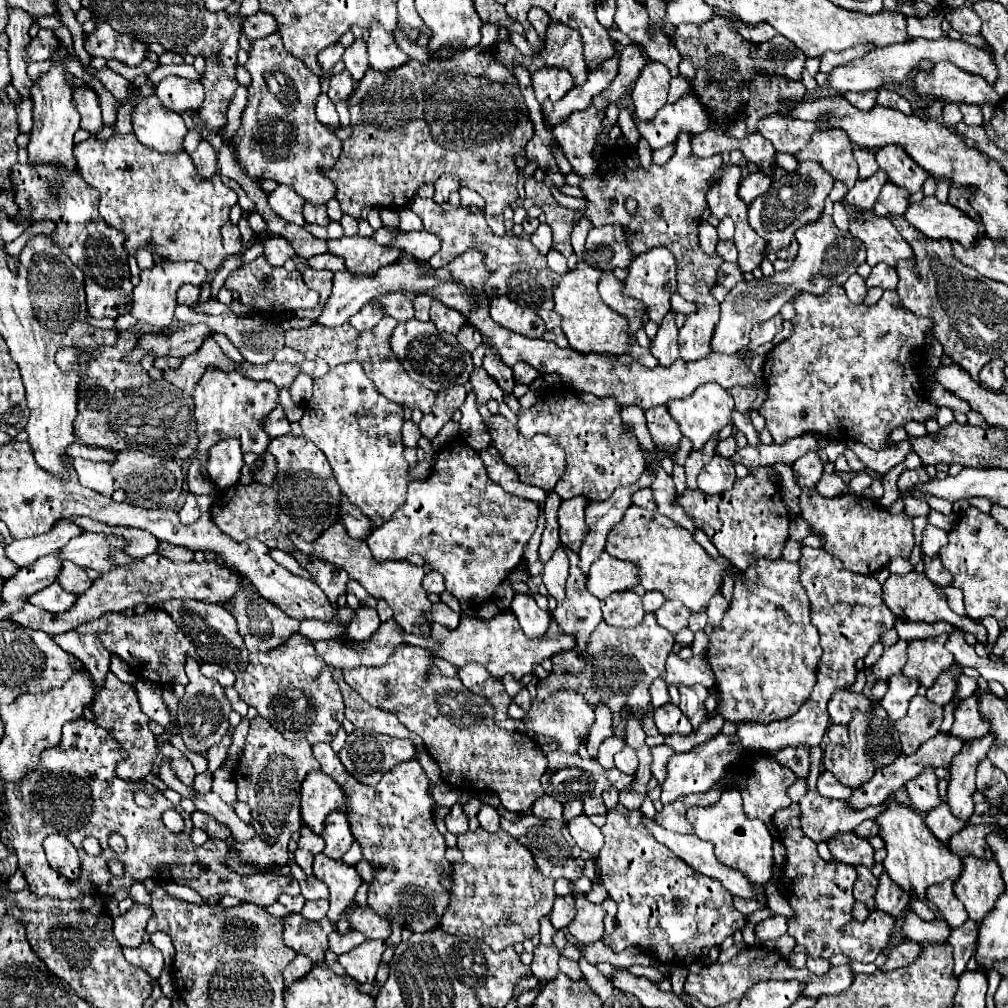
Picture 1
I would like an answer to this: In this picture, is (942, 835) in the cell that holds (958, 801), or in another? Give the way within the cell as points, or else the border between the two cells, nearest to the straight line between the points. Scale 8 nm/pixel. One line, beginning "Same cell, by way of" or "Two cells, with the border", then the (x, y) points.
Two cells, with the border (944, 801), (950, 807), (952, 814), (956, 818), (959, 818), (960, 820), (963, 820), (967, 823)

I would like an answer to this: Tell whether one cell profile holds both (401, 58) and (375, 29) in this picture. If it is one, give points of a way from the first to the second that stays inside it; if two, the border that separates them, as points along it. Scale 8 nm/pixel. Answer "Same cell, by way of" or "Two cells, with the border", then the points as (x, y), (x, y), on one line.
Same cell, by way of (385, 54)

